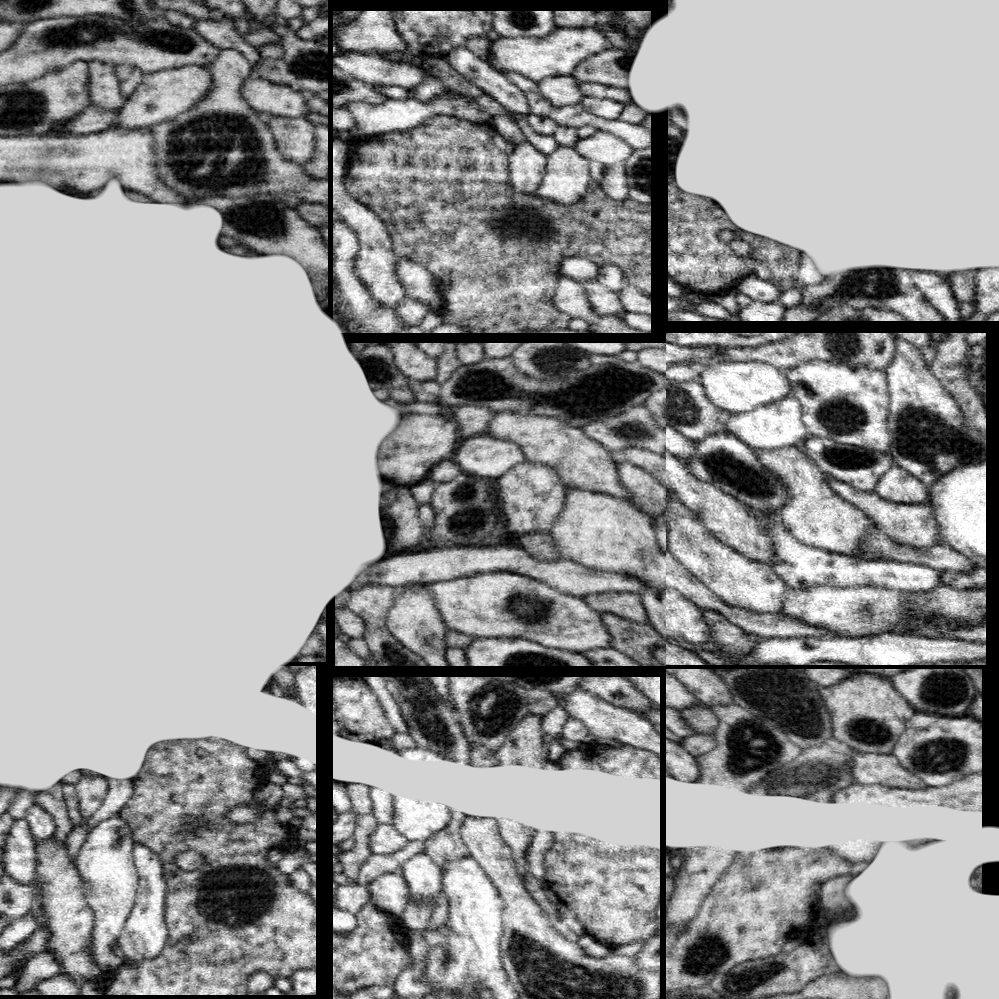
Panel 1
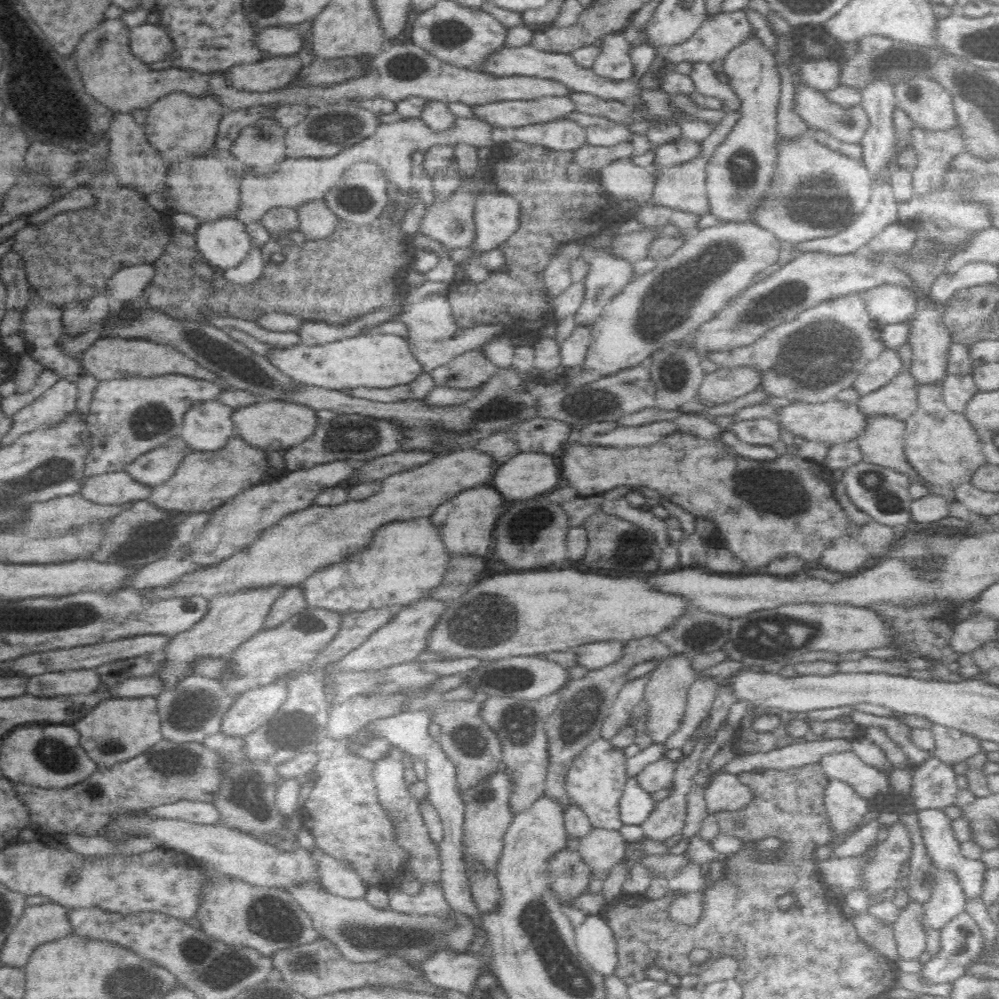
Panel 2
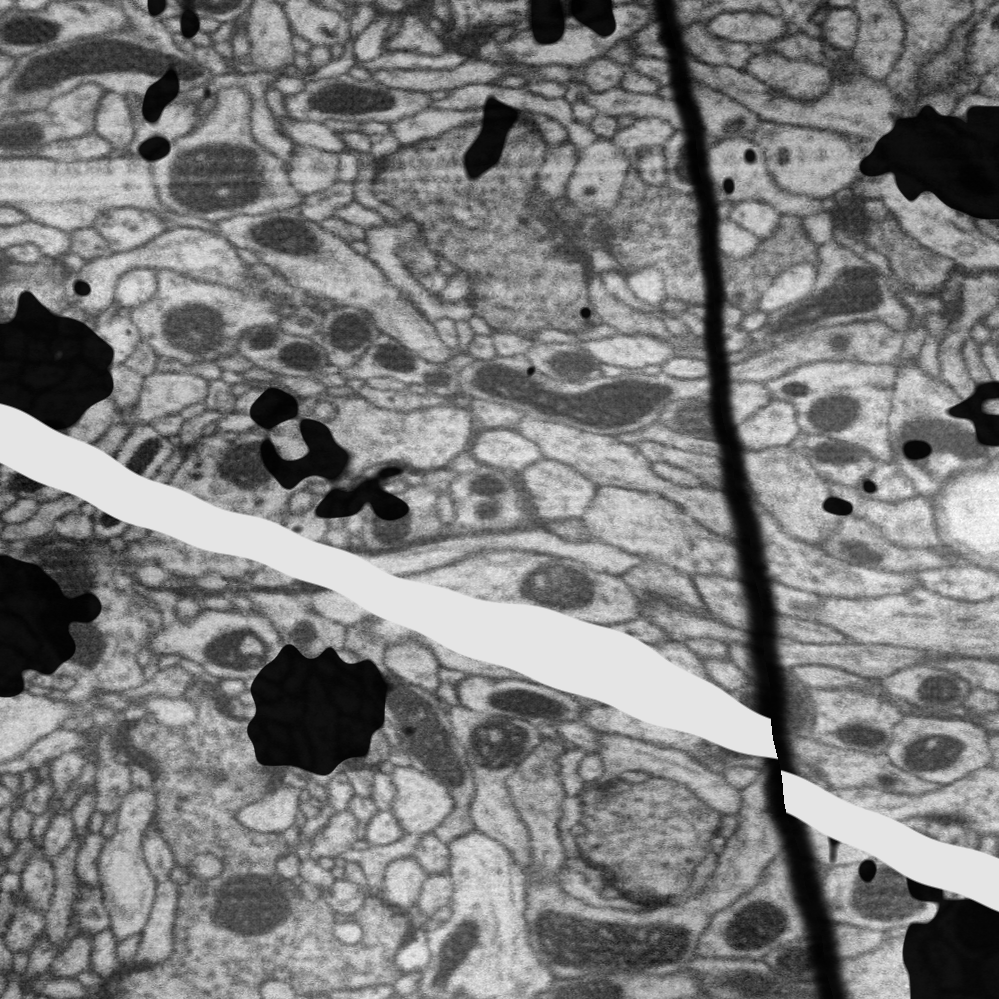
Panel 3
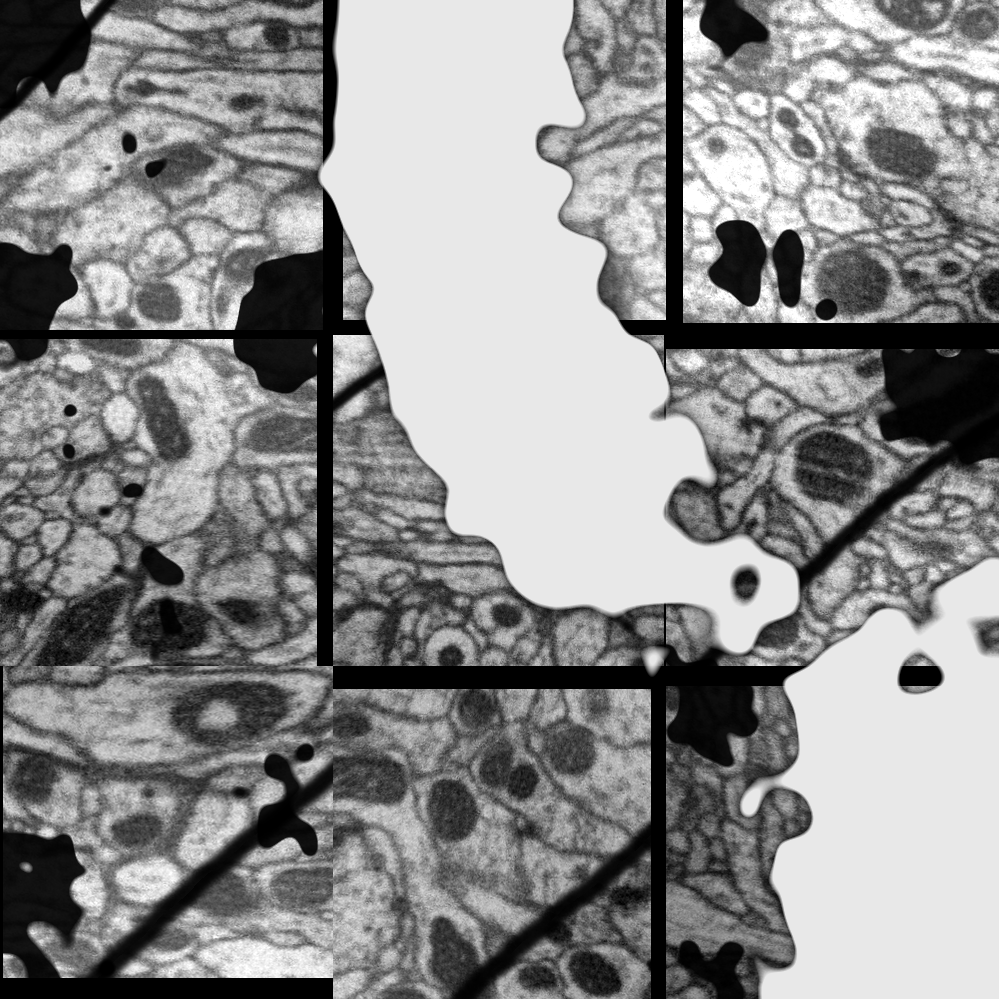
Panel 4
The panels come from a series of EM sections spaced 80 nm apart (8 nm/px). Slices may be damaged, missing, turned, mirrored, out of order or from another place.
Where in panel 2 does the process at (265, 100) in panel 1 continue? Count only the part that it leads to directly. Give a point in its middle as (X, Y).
(682, 150)

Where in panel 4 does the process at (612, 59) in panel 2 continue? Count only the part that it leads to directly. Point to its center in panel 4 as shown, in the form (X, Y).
(369, 568)

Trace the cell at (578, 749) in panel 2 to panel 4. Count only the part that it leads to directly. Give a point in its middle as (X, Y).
(74, 642)

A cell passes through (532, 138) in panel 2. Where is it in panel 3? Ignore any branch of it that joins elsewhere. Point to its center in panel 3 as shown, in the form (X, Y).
(430, 123)

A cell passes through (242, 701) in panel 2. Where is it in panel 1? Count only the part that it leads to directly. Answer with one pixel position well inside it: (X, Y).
(704, 683)

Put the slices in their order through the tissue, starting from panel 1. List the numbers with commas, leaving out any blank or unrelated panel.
1, 3, 4, 2

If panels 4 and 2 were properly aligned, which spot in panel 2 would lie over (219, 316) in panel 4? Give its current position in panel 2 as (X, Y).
(83, 417)

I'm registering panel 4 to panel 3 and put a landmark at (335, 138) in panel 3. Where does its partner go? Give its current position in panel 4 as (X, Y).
(917, 504)

